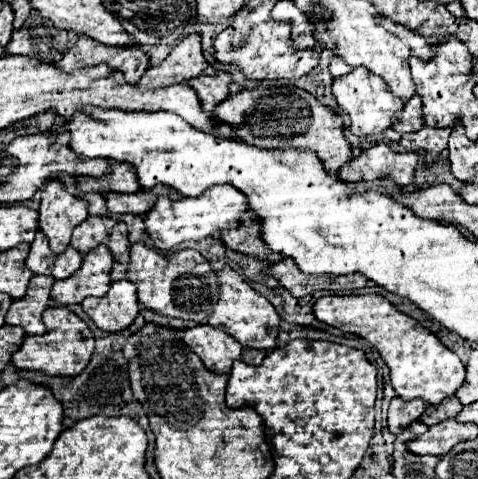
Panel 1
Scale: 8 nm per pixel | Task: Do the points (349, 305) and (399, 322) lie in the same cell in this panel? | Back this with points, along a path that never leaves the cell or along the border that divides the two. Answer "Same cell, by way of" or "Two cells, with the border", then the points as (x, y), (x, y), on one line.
Same cell, by way of (374, 321)

